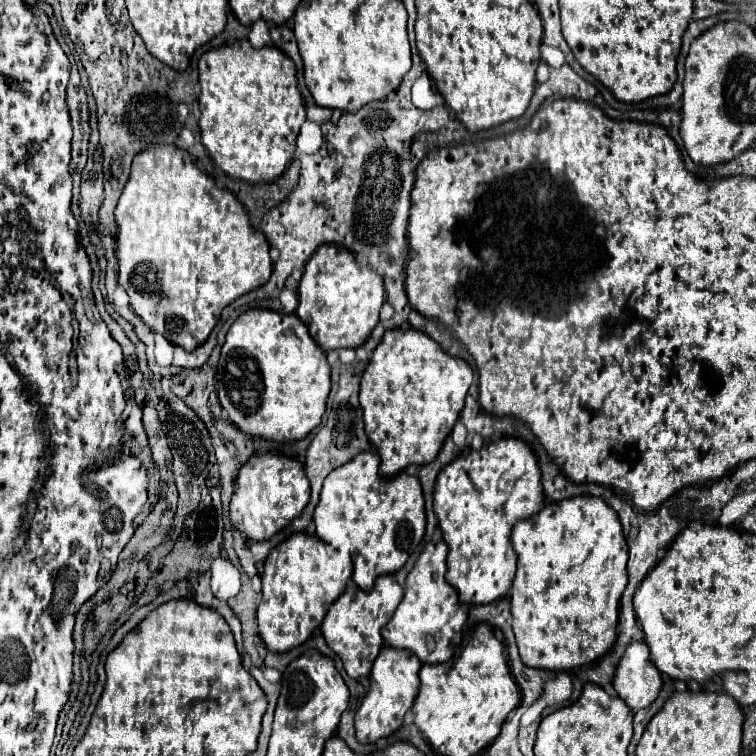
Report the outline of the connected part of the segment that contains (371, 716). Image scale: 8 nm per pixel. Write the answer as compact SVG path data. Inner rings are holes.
M384 645L380 649L380 655L374 661L372 673L370 673L370 687L366 697L362 699L362 705L356 711L356 739L360 743L374 743L382 737L392 735L400 725L406 715L406 711L412 707L412 701L418 693L420 687L420 659L412 655L408 649L396 649L390 645Z

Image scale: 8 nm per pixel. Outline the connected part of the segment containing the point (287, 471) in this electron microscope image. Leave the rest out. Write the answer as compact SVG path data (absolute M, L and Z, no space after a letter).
M276 453L252 455L236 477L236 491L230 501L230 521L252 541L270 539L292 519L296 519L310 499L308 477L302 463L292 457L280 457Z

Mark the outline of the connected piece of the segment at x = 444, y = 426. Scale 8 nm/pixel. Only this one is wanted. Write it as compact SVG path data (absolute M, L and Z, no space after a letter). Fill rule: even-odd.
M418 329L384 333L360 385L366 435L382 459L380 475L396 475L408 465L424 465L438 455L446 433L452 431L464 407L470 383L470 365L444 353L426 333Z

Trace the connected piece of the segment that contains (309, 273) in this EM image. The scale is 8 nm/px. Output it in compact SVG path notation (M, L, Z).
M322 245L304 267L296 315L308 325L308 331L320 349L356 349L378 325L378 313L384 301L384 283L374 269L358 265L352 251L340 245Z

